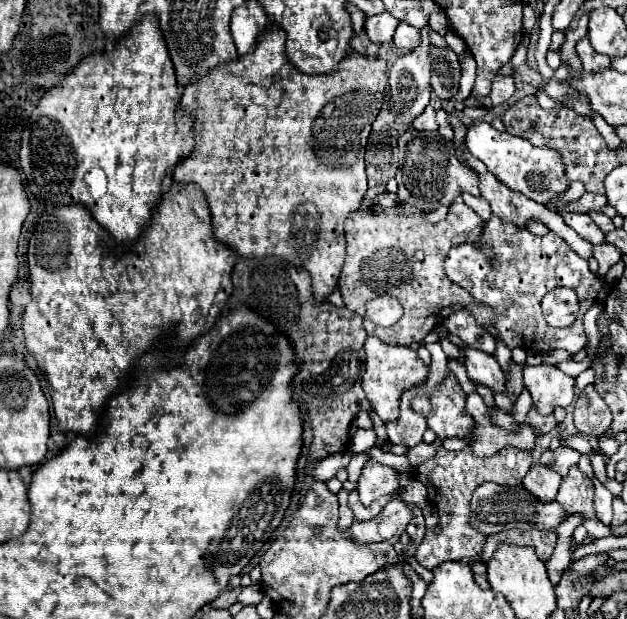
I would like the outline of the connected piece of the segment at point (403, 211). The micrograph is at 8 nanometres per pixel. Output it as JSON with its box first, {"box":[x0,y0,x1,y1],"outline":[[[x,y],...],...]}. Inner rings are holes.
{"box":[337,202,493,346],"outline":[[[463,202],[451,204],[447,218],[439,224],[425,222],[423,212],[407,204],[399,204],[395,208],[371,206],[353,212],[345,220],[347,256],[337,282],[345,306],[363,316],[365,304],[371,298],[389,294],[395,296],[405,308],[403,318],[391,328],[363,322],[367,336],[375,336],[389,346],[419,344],[437,324],[441,324],[441,320],[457,310],[469,310],[481,324],[491,324],[493,310],[477,304],[471,294],[467,294],[461,286],[455,286],[443,270],[443,262],[451,246],[467,242],[479,244],[483,226],[485,222]],[[417,252],[423,252],[423,260],[417,260]]]}

